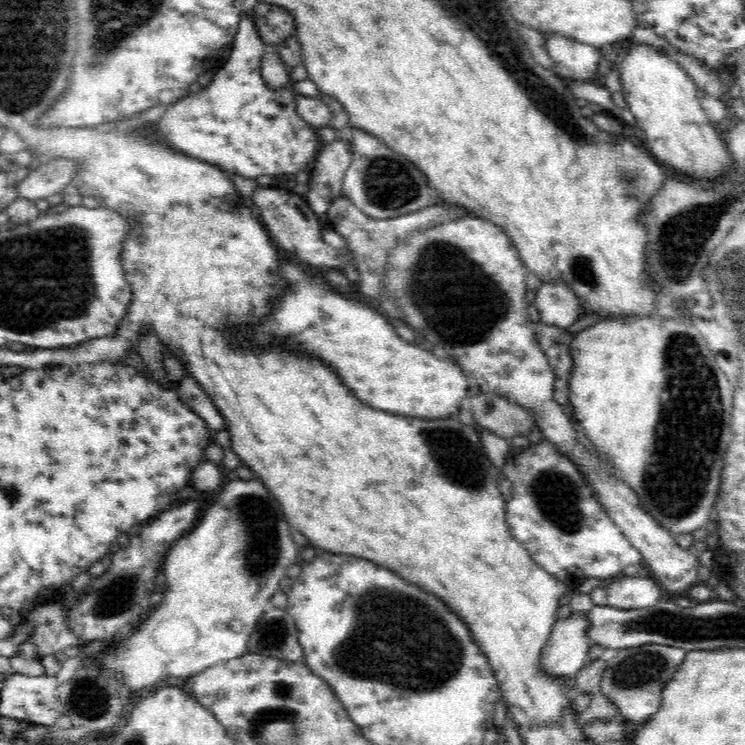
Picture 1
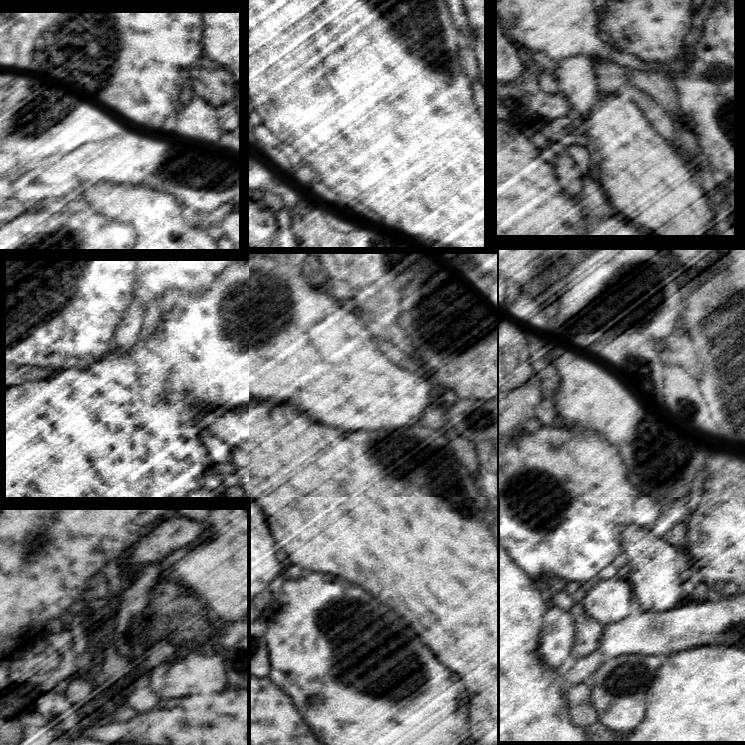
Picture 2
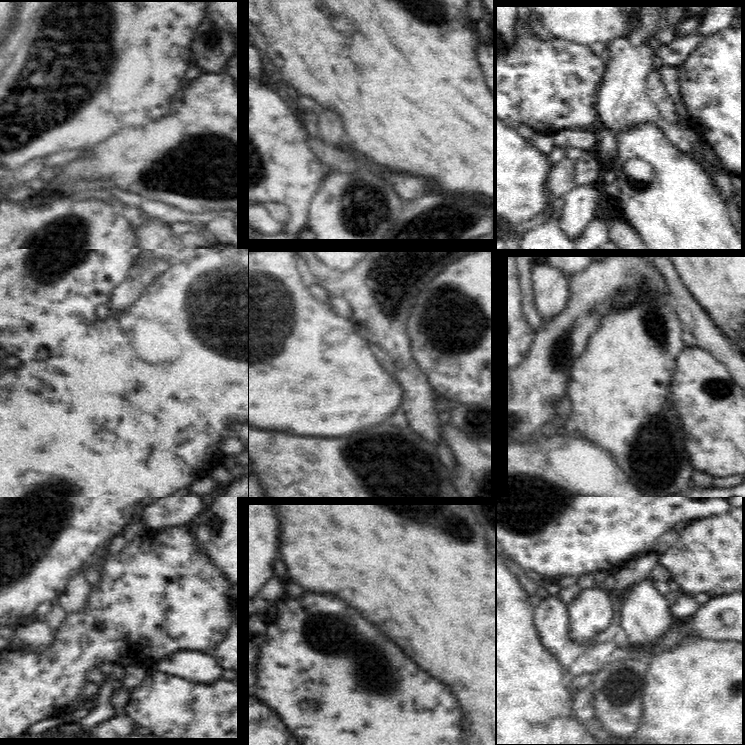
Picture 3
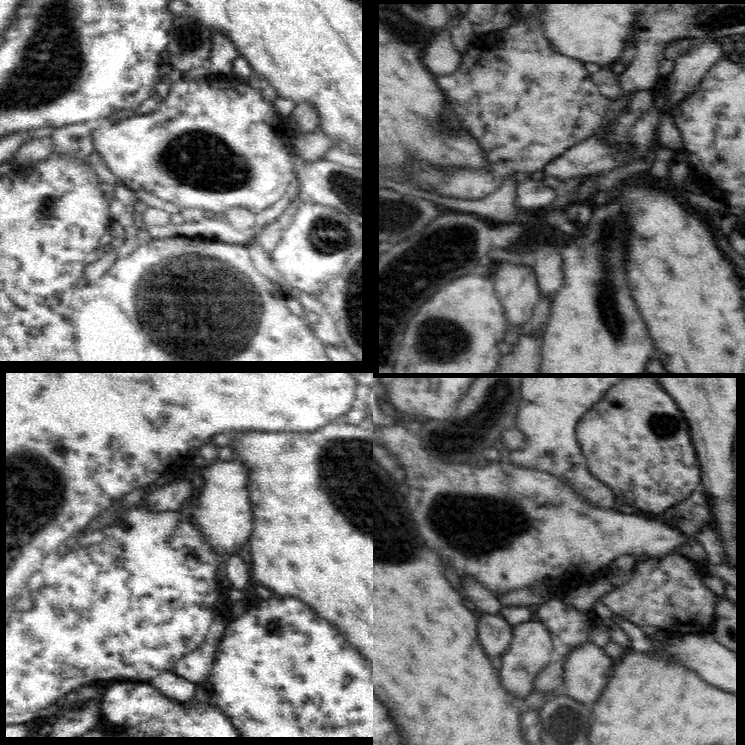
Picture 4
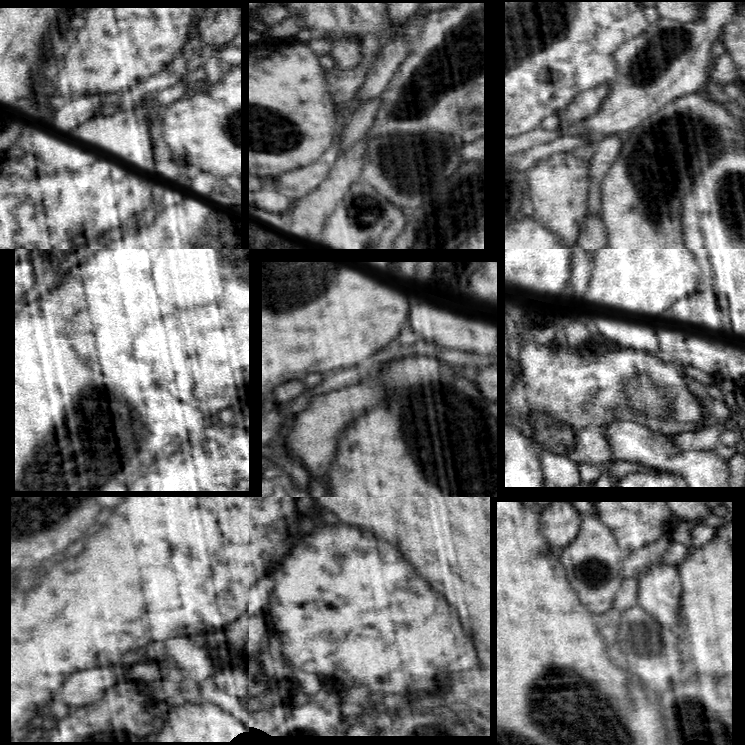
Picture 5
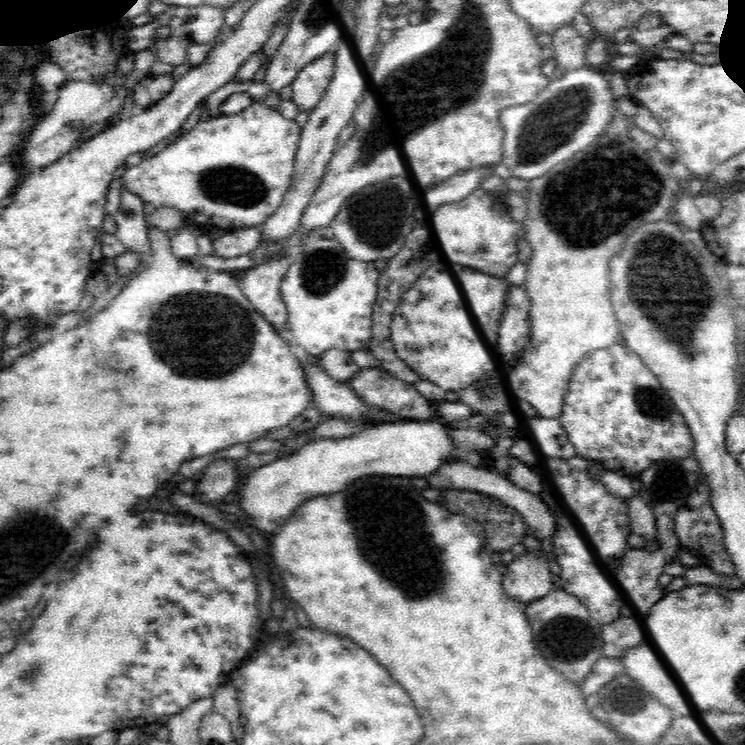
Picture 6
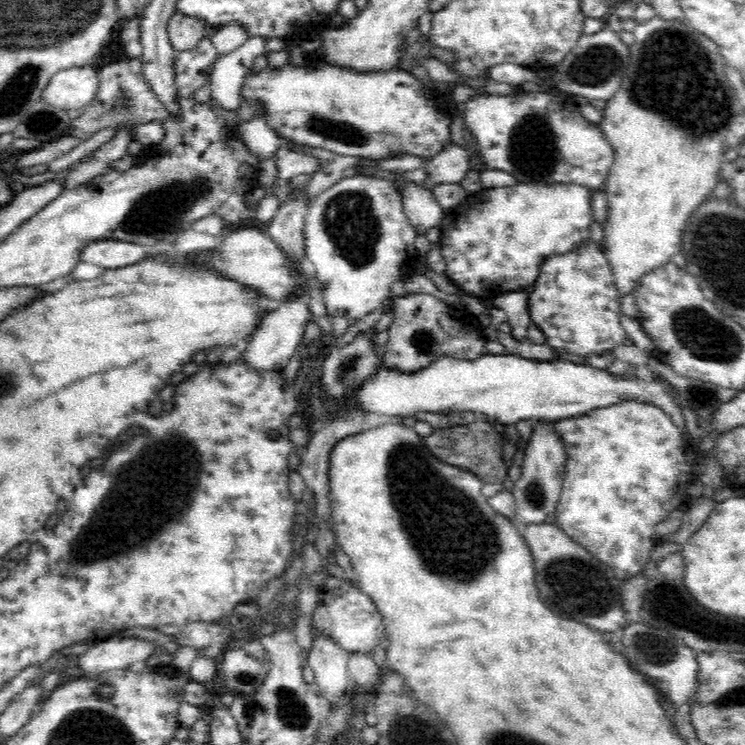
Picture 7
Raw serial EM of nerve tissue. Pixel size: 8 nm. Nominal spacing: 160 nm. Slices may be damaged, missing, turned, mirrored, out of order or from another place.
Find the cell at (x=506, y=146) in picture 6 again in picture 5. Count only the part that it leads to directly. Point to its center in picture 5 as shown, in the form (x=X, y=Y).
(x=669, y=61)

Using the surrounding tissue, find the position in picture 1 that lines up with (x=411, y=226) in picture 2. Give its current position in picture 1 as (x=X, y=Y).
(x=464, y=178)

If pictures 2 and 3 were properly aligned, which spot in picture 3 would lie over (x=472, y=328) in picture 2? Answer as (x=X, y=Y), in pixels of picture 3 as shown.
(x=458, y=341)

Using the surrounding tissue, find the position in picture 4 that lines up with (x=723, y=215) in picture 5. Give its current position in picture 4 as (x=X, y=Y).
(x=677, y=286)

